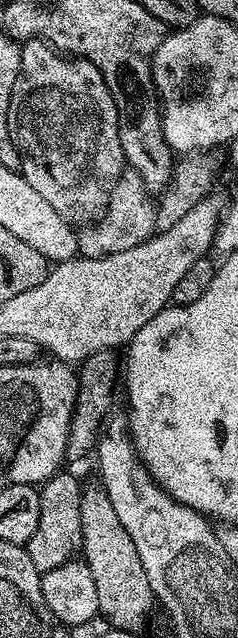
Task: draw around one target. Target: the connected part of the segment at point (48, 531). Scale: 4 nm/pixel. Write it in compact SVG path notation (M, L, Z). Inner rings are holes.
M62 469L40 484L39 525L31 533L25 552L31 557L31 565L39 572L59 569L81 550L81 488L82 484L68 469Z

